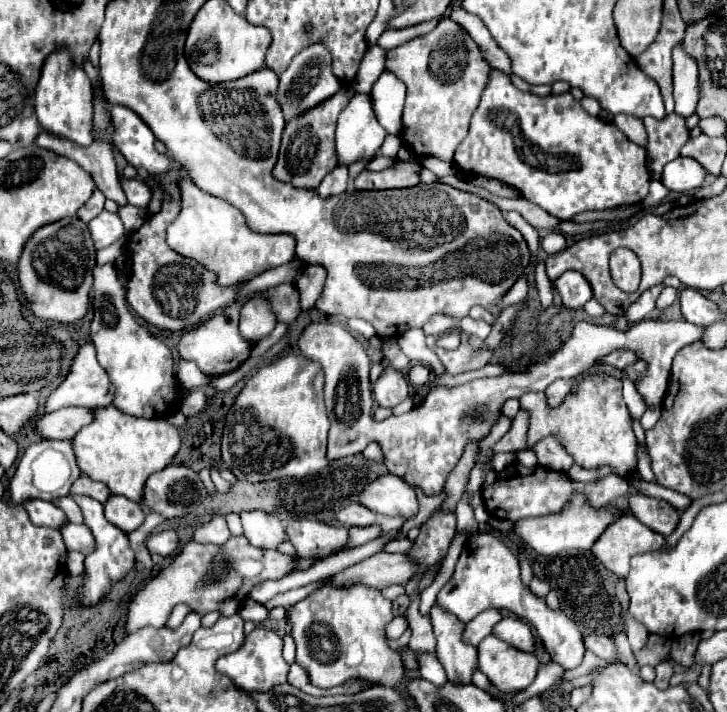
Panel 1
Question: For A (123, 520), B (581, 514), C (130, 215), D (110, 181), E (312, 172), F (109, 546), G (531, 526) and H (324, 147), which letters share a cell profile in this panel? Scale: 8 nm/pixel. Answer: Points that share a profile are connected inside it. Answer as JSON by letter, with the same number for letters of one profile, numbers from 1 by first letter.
{"A":1,"B":2,"C":3,"D":4,"E":5,"F":6,"G":2,"H":5}

